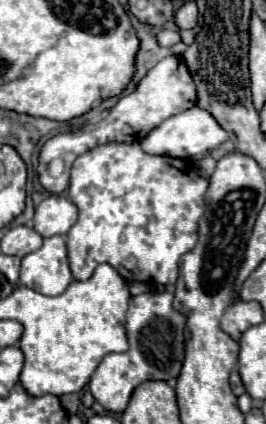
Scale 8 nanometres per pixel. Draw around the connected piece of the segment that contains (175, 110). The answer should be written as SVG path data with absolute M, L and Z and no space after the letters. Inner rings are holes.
M170 54L168 58L160 60L138 84L132 92L120 96L120 100L116 102L116 106L110 110L108 118L96 122L96 124L86 124L74 132L66 132L66 134L56 134L50 140L46 140L46 144L40 150L38 156L38 178L44 190L52 192L52 194L60 194L62 190L68 188L68 180L70 180L70 166L72 162L102 144L108 142L140 142L144 140L150 130L154 130L156 126L160 126L166 118L180 114L188 108L192 108L196 104L196 86L194 80L184 64L184 60L180 56ZM60 160L62 162L62 170L54 172L52 164Z

